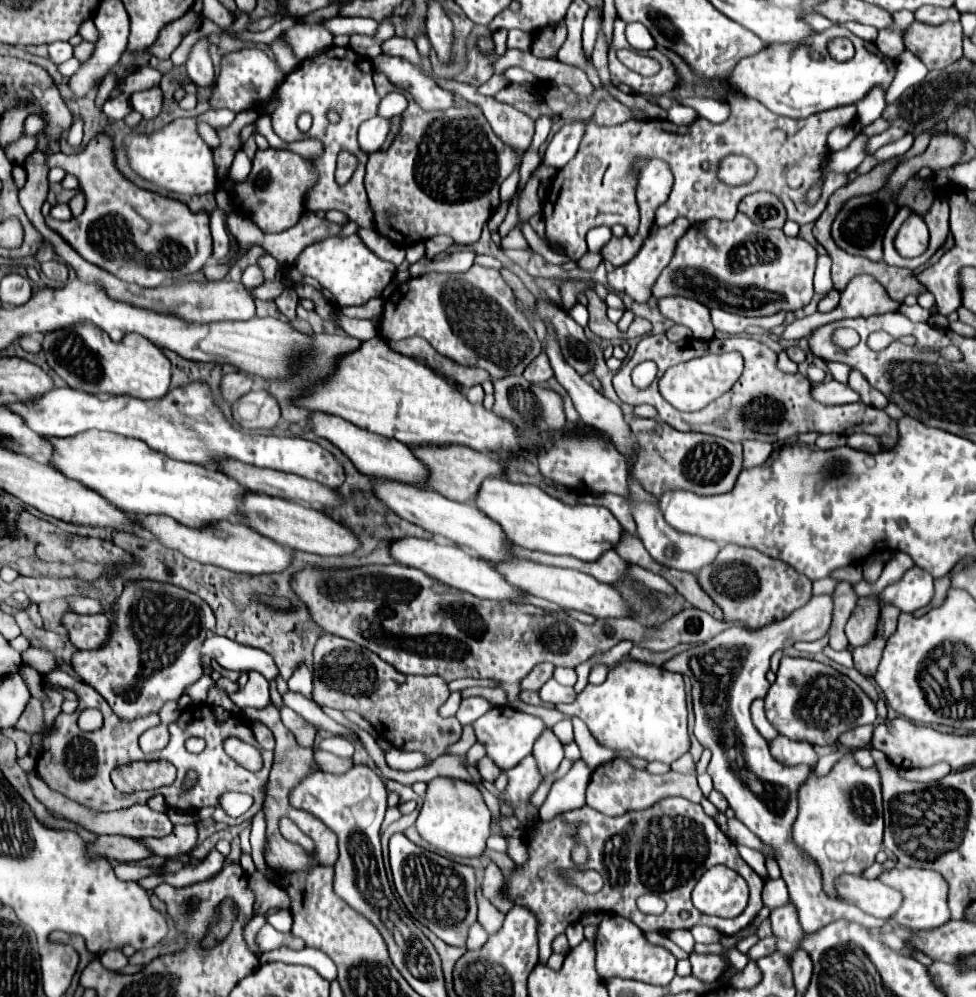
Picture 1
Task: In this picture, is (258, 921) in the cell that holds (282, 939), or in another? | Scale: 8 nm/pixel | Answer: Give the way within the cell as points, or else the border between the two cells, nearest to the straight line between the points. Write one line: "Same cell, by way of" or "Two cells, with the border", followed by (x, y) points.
Two cells, with the border (256, 953), (256, 935), (258, 934), (258, 931), (267, 922)

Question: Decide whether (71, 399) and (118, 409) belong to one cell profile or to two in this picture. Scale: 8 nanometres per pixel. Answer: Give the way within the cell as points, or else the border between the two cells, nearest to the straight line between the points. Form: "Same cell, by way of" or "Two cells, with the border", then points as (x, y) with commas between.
Same cell, by way of (95, 407)

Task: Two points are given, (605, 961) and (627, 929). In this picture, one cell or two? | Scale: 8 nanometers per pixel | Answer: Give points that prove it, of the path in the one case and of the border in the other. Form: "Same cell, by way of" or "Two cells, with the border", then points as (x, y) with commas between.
Same cell, by way of (611, 945)

